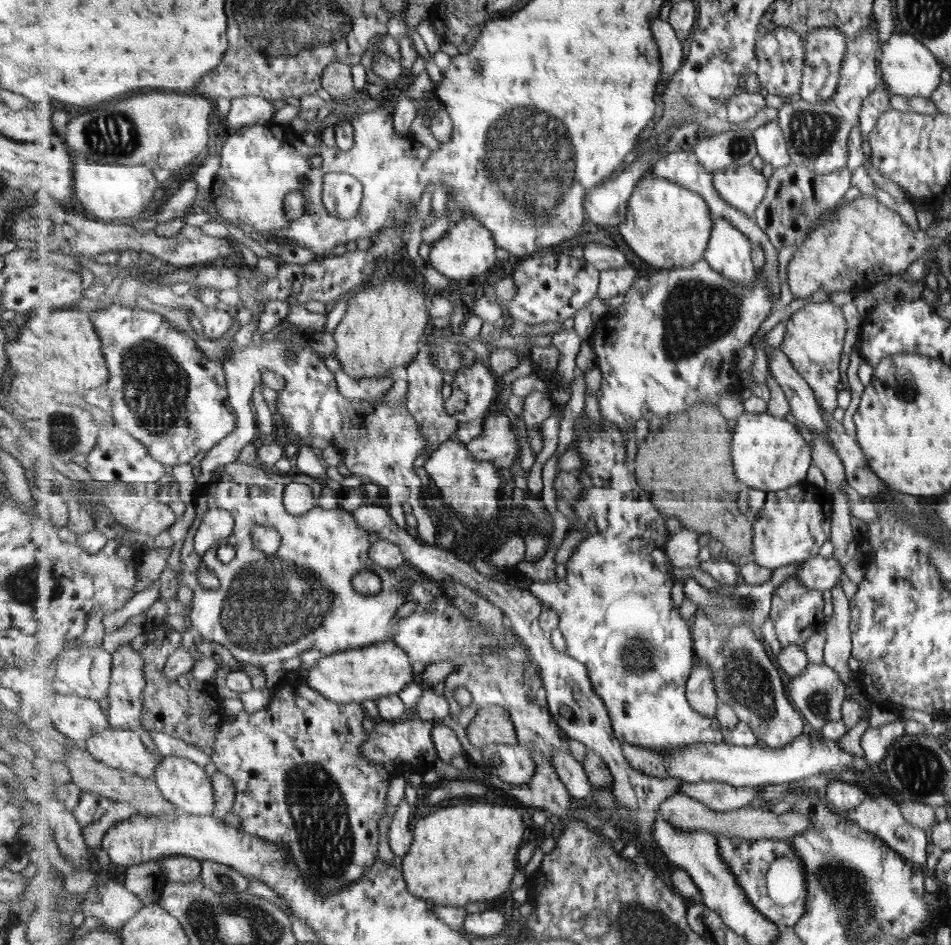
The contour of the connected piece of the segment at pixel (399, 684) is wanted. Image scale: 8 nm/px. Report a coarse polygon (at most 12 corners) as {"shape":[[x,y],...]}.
{"shape":[[395,640],[296,674],[340,705],[398,695],[417,675]]}

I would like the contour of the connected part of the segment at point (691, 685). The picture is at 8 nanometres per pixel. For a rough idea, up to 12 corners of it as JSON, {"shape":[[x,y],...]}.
{"shape":[[698,659],[687,683],[695,710],[718,716],[715,674]]}

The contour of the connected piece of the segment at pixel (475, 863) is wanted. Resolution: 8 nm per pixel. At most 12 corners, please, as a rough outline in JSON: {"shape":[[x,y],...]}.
{"shape":[[447,806],[415,824],[408,889],[493,902],[517,872],[514,806]]}

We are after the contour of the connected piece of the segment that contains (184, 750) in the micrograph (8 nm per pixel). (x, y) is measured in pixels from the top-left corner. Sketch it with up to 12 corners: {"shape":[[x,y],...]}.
{"shape":[[147,733],[163,756],[185,756],[203,768],[211,755],[177,736]]}

